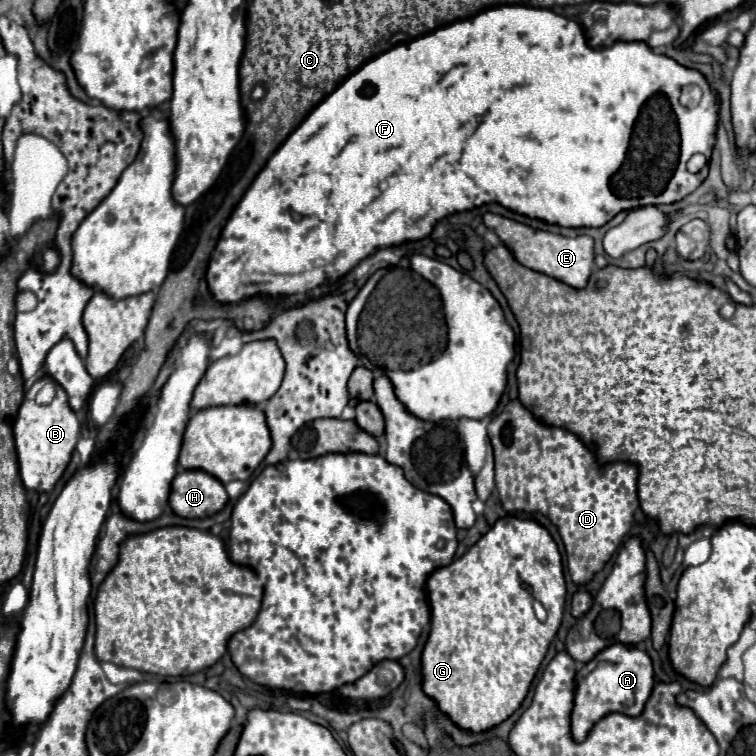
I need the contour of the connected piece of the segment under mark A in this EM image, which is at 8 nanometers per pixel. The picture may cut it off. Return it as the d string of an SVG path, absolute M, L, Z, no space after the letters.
M612 644L596 654L590 662L582 664L576 678L574 678L574 708L572 708L572 724L570 734L576 742L584 742L590 728L606 714L620 712L626 716L638 716L652 692L654 686L654 672L652 660L646 652L624 646Z

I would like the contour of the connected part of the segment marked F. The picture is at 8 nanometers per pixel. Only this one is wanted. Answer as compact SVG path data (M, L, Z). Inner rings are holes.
M496 6L484 10L468 20L458 20L372 58L308 114L308 118L292 132L292 136L288 136L288 140L274 152L262 172L254 178L252 186L246 190L228 224L224 226L206 270L208 292L220 304L244 302L252 296L280 298L290 294L304 294L322 284L338 282L338 276L346 276L354 266L372 256L376 250L426 238L434 230L436 222L454 214L456 210L464 212L492 202L502 204L504 208L522 216L566 228L600 228L624 210L636 210L648 204L660 206L680 202L692 194L708 176L708 172L688 172L686 164L694 154L704 154L710 158L716 140L716 122L718 106L704 76L696 70L680 66L668 56L654 54L644 42L616 42L610 48L594 50L586 44L584 30L576 20L554 14L552 10L526 6ZM692 84L702 88L702 98L696 106L684 106L680 102L682 90L684 86ZM622 162L624 176L618 176Z

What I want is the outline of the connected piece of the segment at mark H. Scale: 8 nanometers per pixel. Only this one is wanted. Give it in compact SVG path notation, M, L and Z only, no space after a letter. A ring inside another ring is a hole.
M184 470L172 480L170 508L182 518L214 516L226 500L224 486L202 470Z

